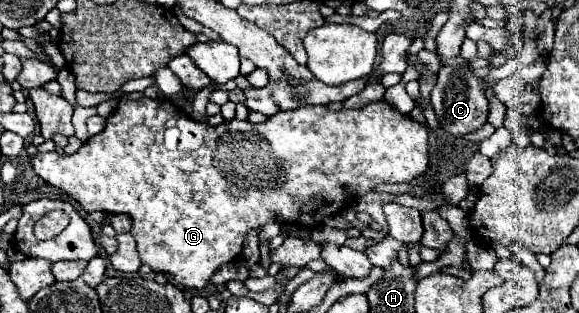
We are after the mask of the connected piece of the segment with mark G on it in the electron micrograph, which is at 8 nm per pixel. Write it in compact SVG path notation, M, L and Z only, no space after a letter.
M140 97L138 101L122 99L118 103L116 111L106 121L108 121L106 129L102 133L98 133L96 137L88 139L78 153L74 153L74 155L58 155L56 151L38 153L36 157L30 159L32 169L40 179L44 179L44 183L66 191L76 203L82 205L84 211L102 211L102 213L106 211L110 215L112 213L130 215L132 217L132 235L138 243L140 261L156 273L172 275L176 279L176 283L182 285L184 289L204 289L208 285L208 279L214 275L214 271L220 265L234 261L240 255L242 243L246 241L246 235L250 229L262 227L268 221L316 227L318 223L324 221L326 215L344 211L356 195L368 193L368 191L372 191L372 187L376 187L380 183L410 183L414 177L422 175L428 167L428 131L426 131L426 127L412 121L408 115L402 115L392 105L388 105L384 99L370 103L366 107L360 107L360 109L340 109L340 111L330 111L328 107L322 107L322 105L318 105L318 107L306 105L306 107L294 109L294 111L276 113L266 123L250 123L250 121L234 119L230 123L212 127L208 123L198 123L198 121L188 119L188 115L178 111L170 99Z

